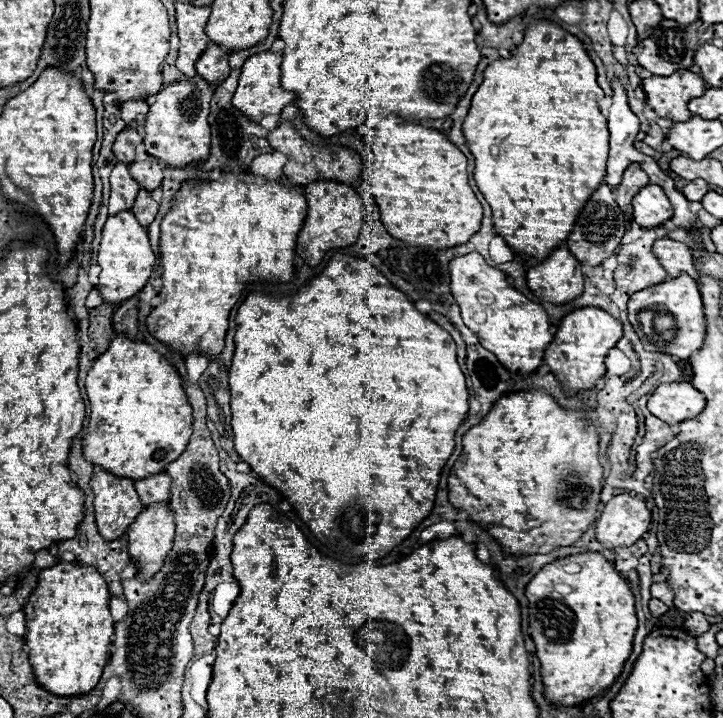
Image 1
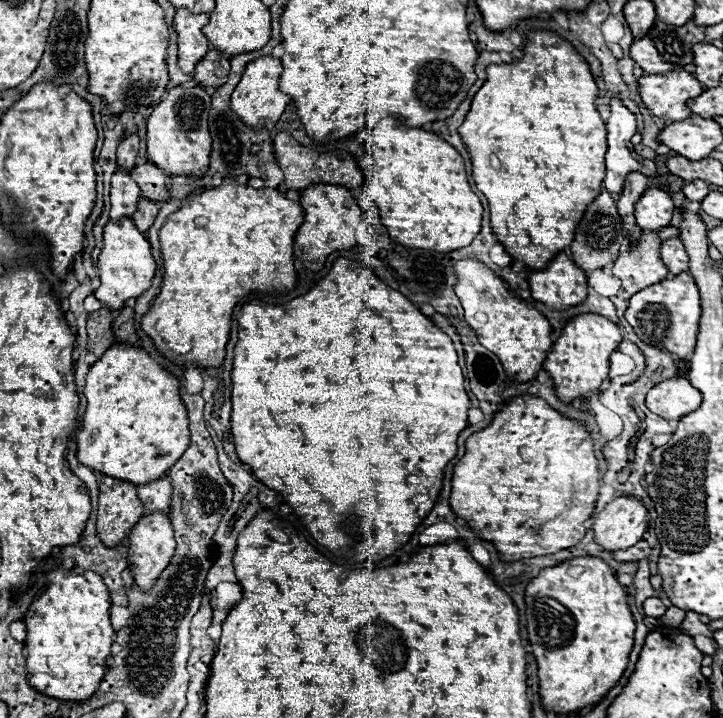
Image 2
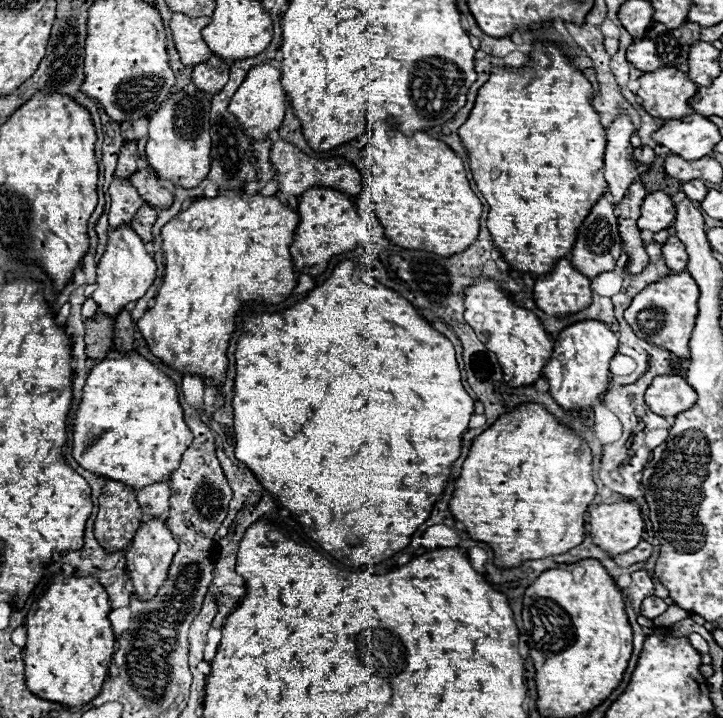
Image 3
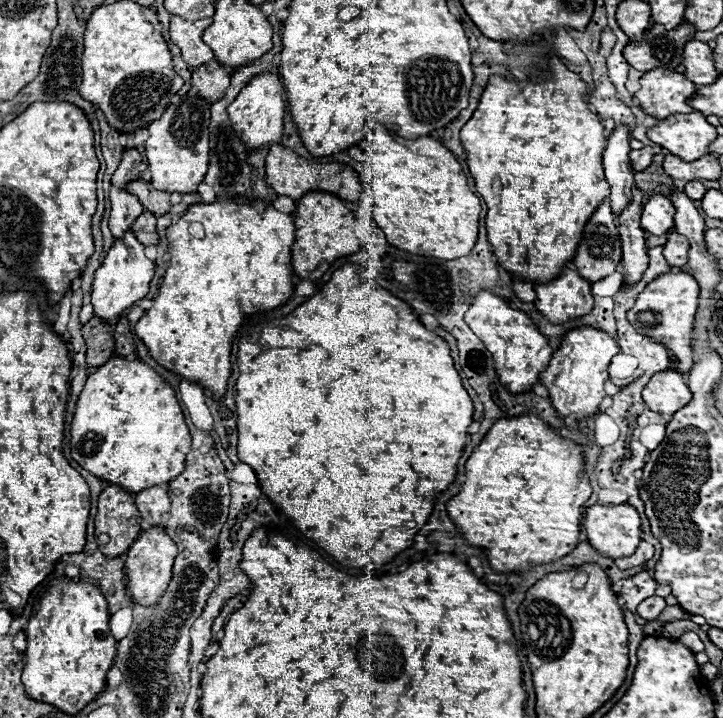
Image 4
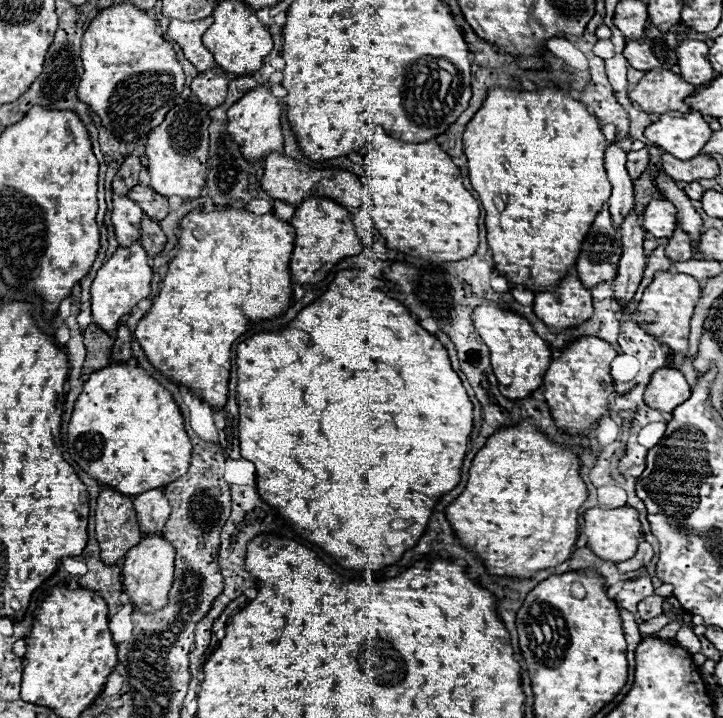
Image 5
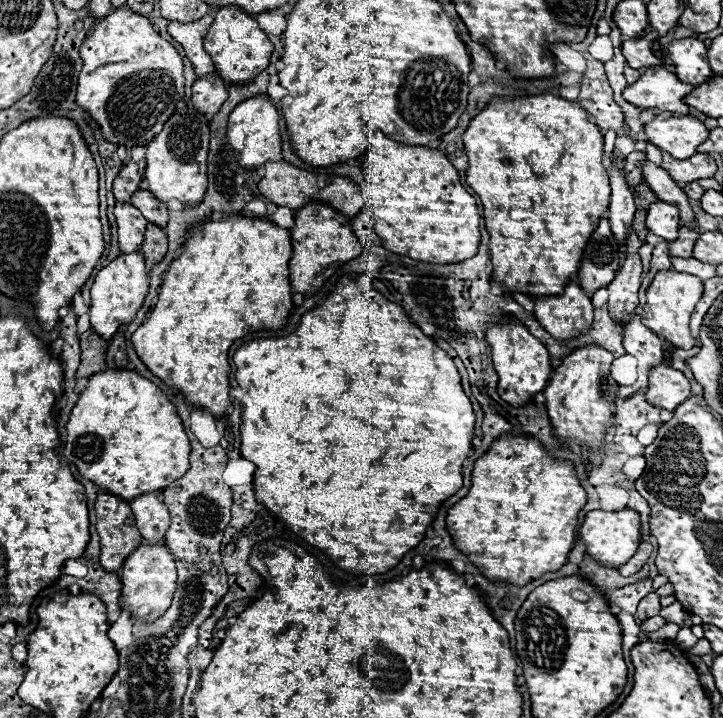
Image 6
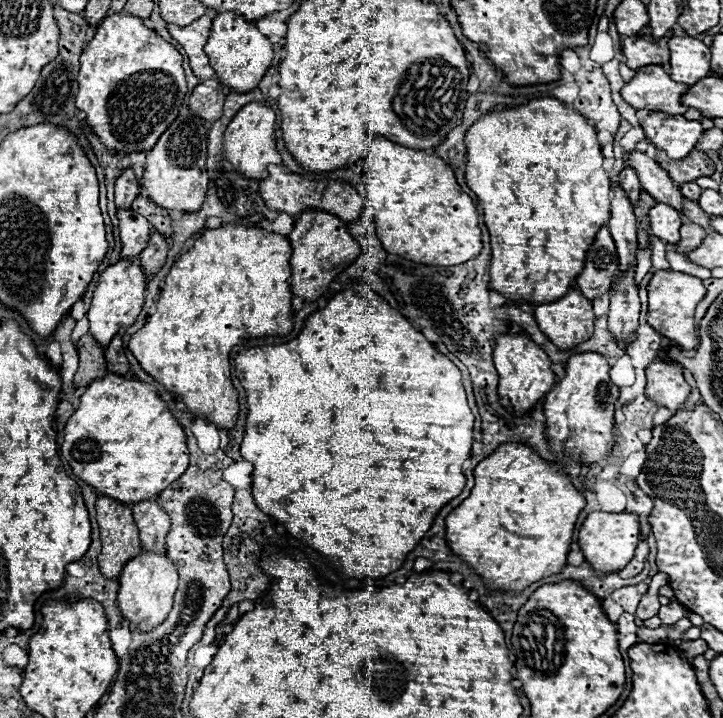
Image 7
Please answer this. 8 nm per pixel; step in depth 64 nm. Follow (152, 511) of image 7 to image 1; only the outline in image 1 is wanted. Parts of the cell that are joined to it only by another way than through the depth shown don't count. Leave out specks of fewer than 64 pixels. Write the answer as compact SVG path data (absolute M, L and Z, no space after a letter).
M166 472L154 474L154 476L144 478L144 480L138 480L136 490L138 490L138 496L140 496L142 504L144 506L166 504L170 500L170 482L172 482L172 478Z

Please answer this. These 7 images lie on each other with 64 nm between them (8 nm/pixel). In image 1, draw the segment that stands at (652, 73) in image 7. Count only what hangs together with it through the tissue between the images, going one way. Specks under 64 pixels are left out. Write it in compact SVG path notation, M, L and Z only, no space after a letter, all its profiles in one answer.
M678 70L668 78L648 76L642 80L646 104L660 116L672 122L692 118L688 102L706 92L706 82L690 70Z

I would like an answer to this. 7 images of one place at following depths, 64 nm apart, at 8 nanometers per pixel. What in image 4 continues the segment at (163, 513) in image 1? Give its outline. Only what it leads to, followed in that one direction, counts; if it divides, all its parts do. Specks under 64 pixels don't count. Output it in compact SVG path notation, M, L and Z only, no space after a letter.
M148 528L144 530L136 542L126 552L124 572L126 572L126 586L130 590L132 602L140 606L156 606L162 598L162 592L172 580L172 564L176 558L176 546L170 540L170 536L164 532L164 528Z

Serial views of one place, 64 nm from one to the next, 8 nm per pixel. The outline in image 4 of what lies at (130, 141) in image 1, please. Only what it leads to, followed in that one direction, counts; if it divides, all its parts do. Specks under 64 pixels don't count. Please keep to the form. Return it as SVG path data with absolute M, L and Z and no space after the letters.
M136 148L126 150L118 170L112 174L112 184L126 188L130 182L138 178L138 174L140 174L140 152Z

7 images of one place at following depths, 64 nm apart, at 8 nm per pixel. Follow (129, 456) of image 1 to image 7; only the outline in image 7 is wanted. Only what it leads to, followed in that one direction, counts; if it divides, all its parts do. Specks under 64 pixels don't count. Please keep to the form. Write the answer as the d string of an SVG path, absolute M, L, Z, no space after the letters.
M108 374L102 380L94 380L86 388L86 392L80 398L78 410L66 422L60 452L64 460L68 460L72 472L88 486L92 486L98 492L98 496L114 498L126 506L156 498L176 478L180 478L188 466L186 436L176 418L170 414L168 406L158 398L154 388L134 378L116 374Z

